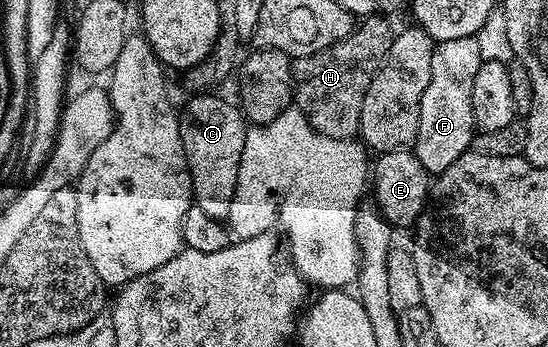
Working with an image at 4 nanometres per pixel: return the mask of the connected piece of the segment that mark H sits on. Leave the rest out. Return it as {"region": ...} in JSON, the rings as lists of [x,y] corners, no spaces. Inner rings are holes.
{"region":[[[371,17],[356,26],[349,37],[312,55],[298,56],[291,65],[293,103],[300,107],[313,129],[325,137],[355,139],[359,134],[361,105],[371,79],[391,48],[393,30],[380,17]]]}

